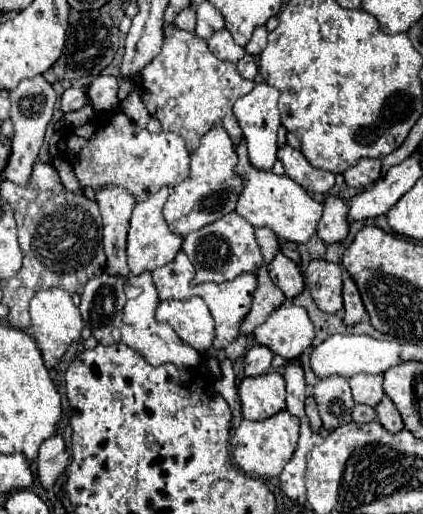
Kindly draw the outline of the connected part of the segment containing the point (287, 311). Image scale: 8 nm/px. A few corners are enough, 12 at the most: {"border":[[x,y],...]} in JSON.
{"border":[[284,303],[254,337],[290,361],[312,345],[304,307]]}

